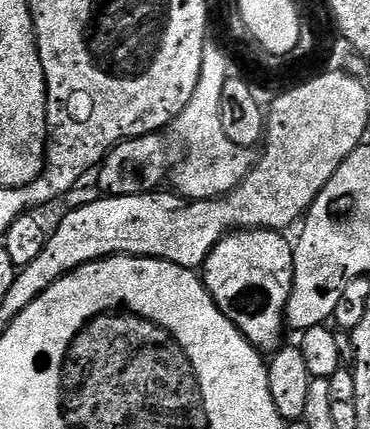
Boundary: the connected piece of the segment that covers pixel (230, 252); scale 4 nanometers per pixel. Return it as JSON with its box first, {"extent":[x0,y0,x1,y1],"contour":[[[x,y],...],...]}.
{"extent":[203,229,294,353],"contour":[[[254,229],[252,231],[230,231],[211,249],[205,258],[203,278],[205,288],[211,293],[215,305],[247,337],[252,347],[262,353],[272,353],[282,346],[287,320],[285,310],[293,292],[293,249],[294,244],[285,240],[280,231]]]}

